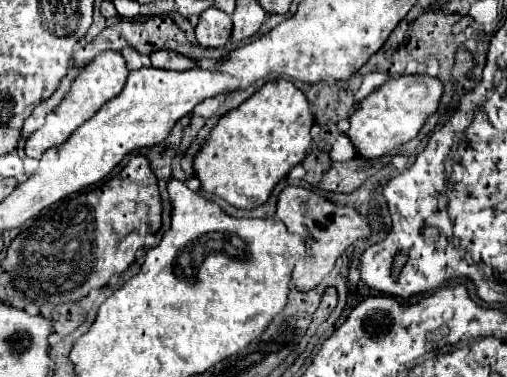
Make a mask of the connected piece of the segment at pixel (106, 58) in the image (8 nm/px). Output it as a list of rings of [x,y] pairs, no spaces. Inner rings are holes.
[[[119,52],[97,54],[91,62],[87,62],[83,66],[81,74],[75,78],[69,92],[63,96],[63,102],[53,112],[49,112],[45,124],[27,138],[25,154],[29,158],[41,158],[41,154],[45,150],[49,150],[51,146],[67,140],[67,136],[71,136],[71,132],[75,128],[79,128],[83,122],[87,122],[105,102],[109,102],[111,98],[115,98],[123,90],[123,86],[127,82],[127,74],[129,74],[129,70],[125,66],[125,58]]]

